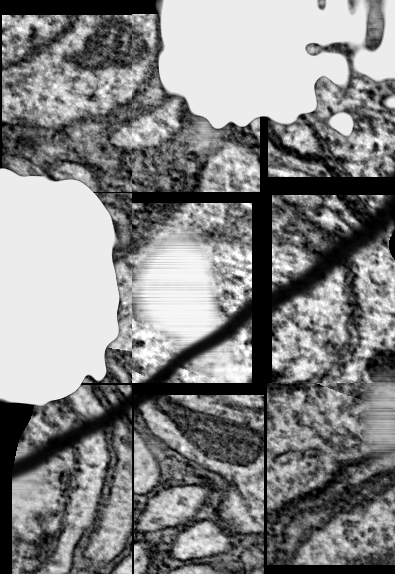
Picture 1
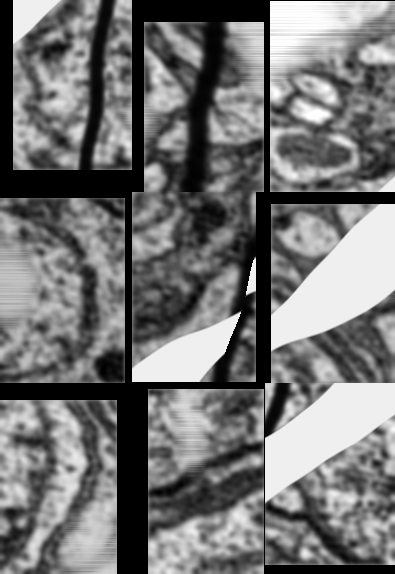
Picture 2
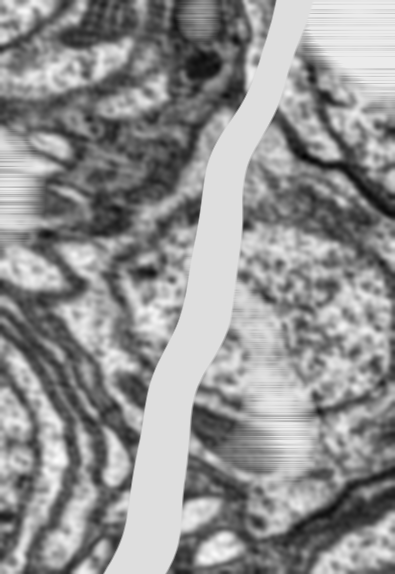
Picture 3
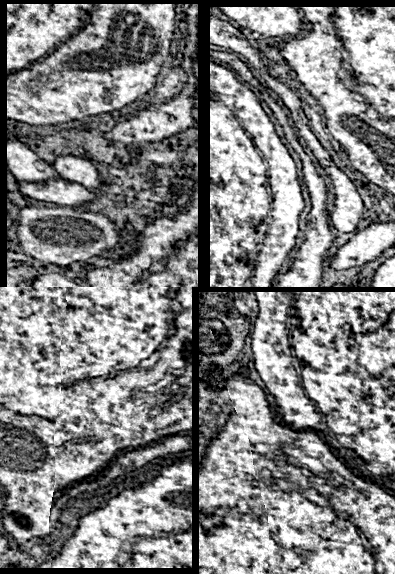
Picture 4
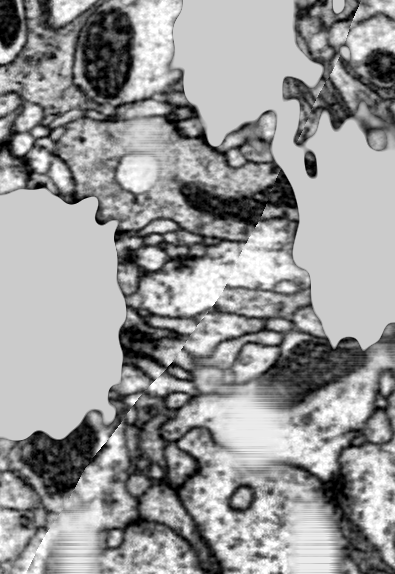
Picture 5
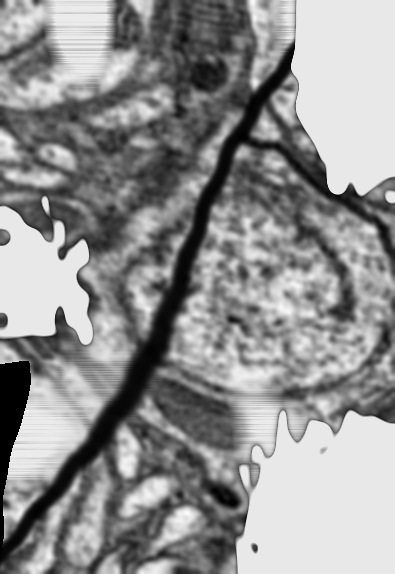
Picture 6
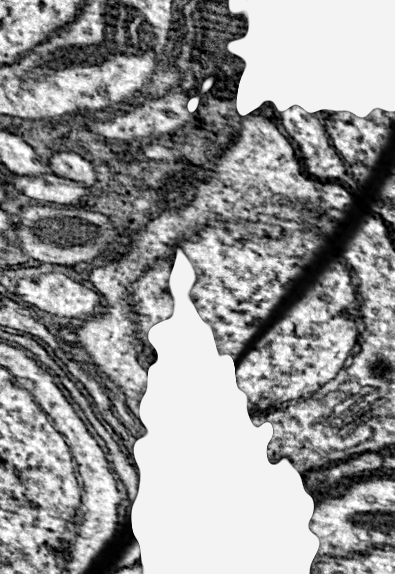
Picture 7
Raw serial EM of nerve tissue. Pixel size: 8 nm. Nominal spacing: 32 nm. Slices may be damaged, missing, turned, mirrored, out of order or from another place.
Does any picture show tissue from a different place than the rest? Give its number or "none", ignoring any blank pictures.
5

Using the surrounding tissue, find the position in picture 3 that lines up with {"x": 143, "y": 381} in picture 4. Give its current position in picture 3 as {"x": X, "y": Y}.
{"x": 370, "y": 412}

